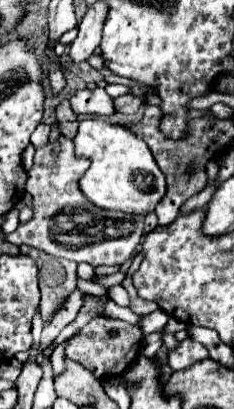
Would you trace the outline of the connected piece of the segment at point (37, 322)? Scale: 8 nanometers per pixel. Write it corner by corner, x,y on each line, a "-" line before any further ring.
38,307
38,310
36,311
36,314
32,320
32,337
34,339
33,346
35,348
38,348
40,346
40,337
41,337
43,328
44,328
44,325
40,316
40,308

